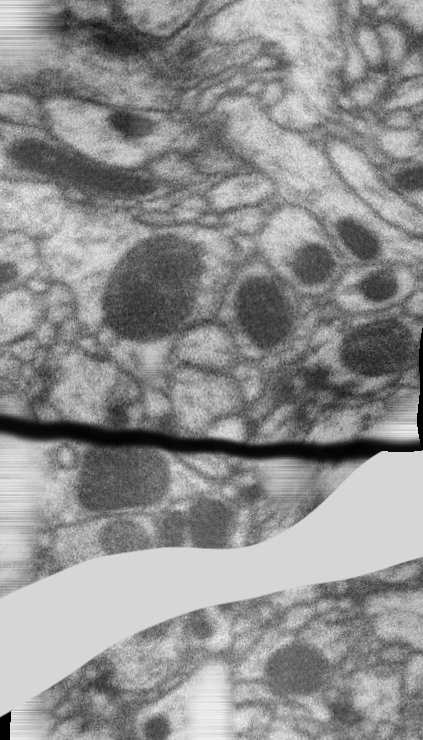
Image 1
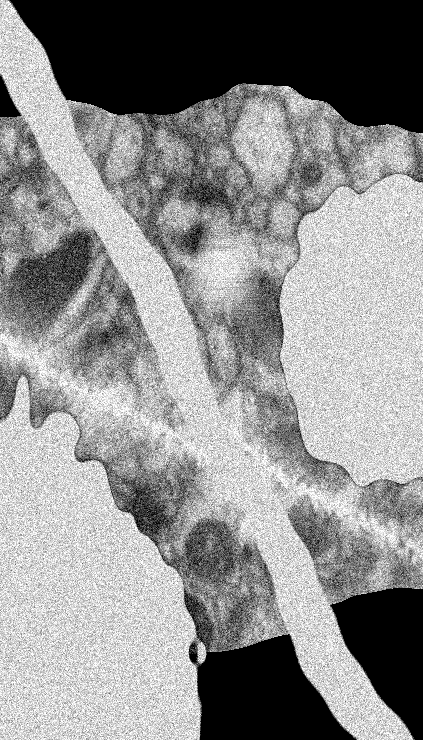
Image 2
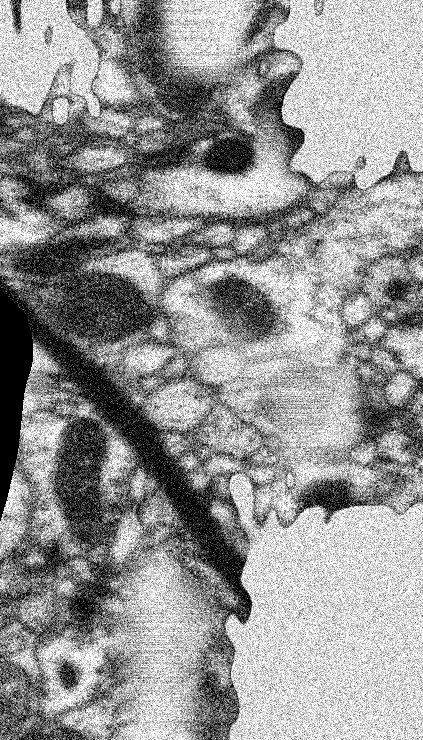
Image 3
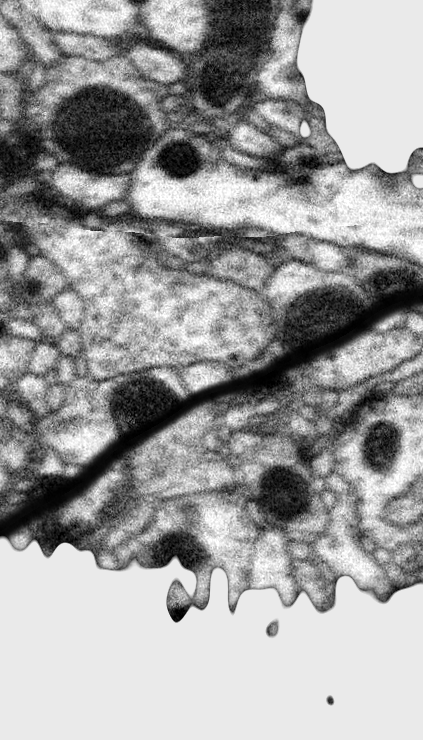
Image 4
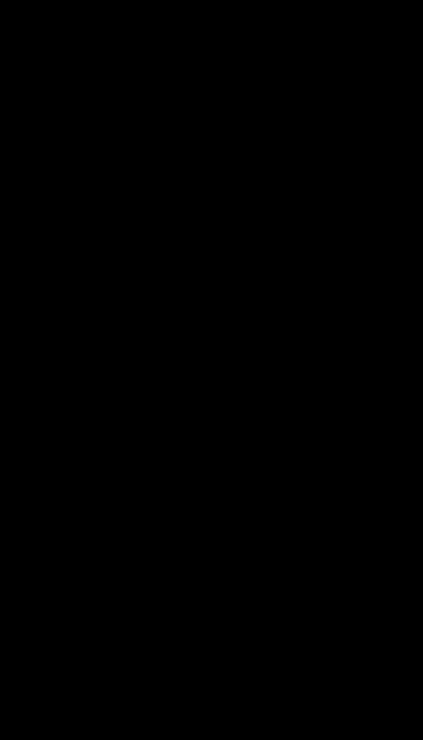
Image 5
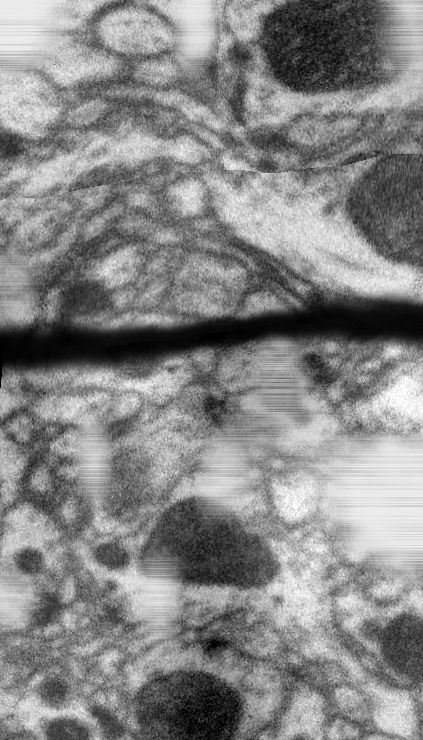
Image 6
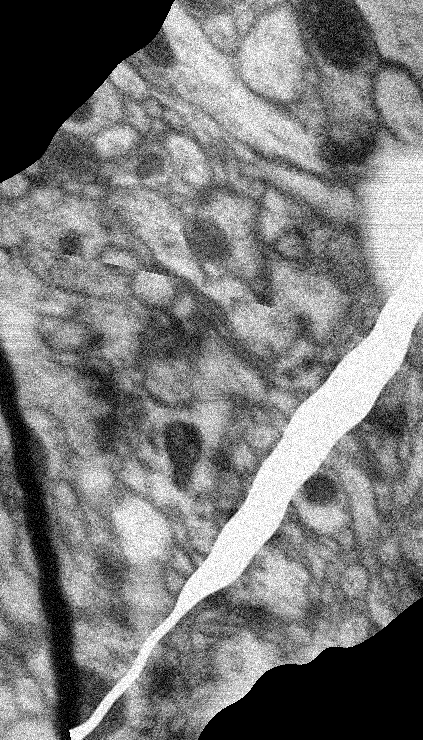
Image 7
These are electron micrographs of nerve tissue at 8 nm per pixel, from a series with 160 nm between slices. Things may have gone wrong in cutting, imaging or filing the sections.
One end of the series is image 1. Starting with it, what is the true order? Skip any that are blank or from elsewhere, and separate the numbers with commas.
1, 2, 3, 4, 6, 7

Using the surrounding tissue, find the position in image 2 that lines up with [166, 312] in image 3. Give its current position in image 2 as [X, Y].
[275, 398]

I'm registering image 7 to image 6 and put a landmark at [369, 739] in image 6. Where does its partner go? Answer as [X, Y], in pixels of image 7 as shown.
[49, 711]

